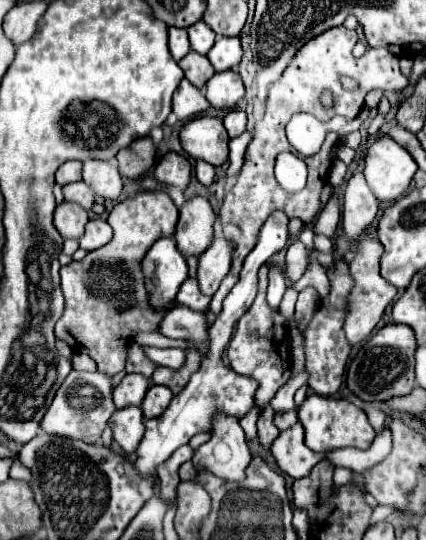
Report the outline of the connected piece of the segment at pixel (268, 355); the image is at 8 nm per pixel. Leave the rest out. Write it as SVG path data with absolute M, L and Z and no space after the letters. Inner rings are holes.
M267 266L259 270L259 292L253 306L241 316L237 322L235 334L229 342L229 362L235 372L241 376L249 376L257 380L255 402L263 408L271 402L275 392L289 380L291 376L291 350L289 350L289 334L287 334L287 320L279 308L271 308L265 300L267 292Z

